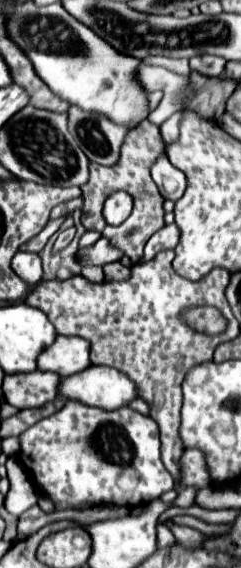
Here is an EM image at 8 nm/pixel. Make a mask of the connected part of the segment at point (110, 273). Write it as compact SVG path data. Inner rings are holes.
M121 262L107 264L107 266L103 266L103 270L105 270L107 280L123 280L123 278L129 278L127 274L131 274L131 270L127 266L123 266Z

